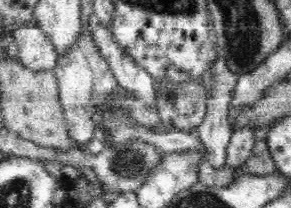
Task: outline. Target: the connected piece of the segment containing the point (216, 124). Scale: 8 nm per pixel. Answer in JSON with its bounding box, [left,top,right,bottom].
[196,55,238,168]

